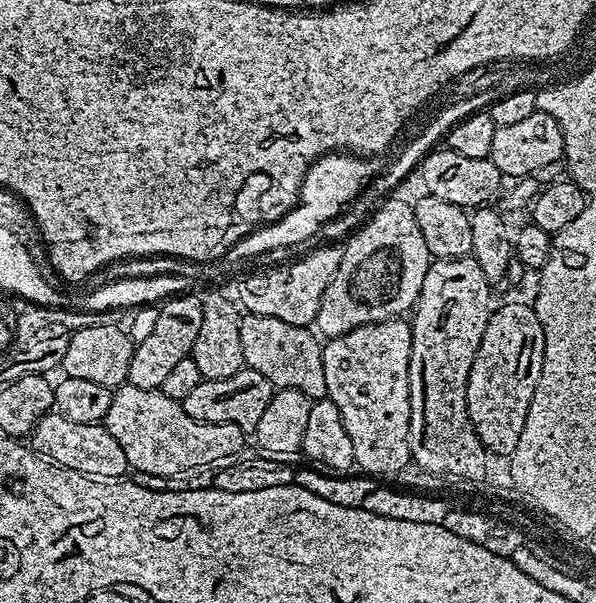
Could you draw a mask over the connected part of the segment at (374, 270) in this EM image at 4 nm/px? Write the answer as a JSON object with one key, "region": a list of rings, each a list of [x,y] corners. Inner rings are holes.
{"region":[[[394,196],[386,201],[346,239],[341,264],[337,264],[337,272],[321,296],[321,308],[317,308],[313,323],[324,339],[406,315],[419,300],[425,272],[429,272],[433,259],[425,248],[421,228],[417,228],[414,205]]]}

